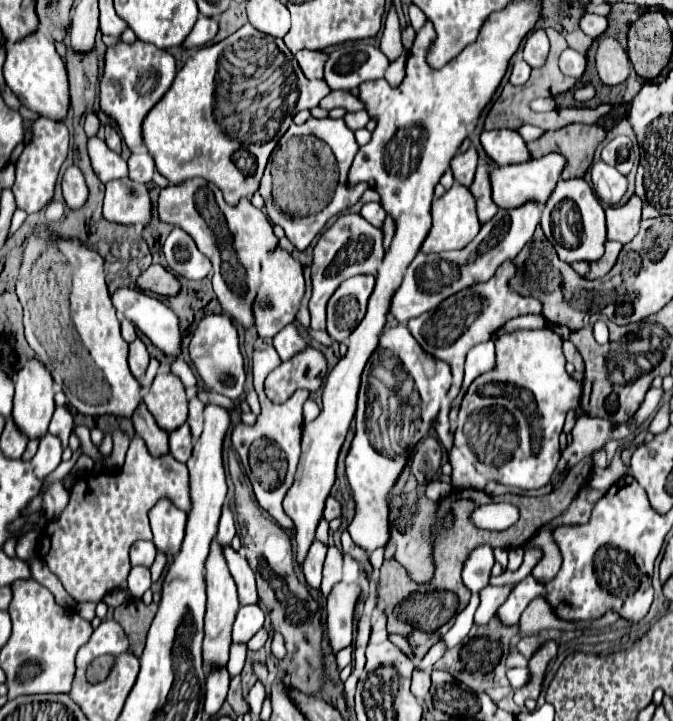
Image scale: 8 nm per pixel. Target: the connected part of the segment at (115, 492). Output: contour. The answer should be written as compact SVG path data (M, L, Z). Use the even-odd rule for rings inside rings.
M139 436L131 440L119 474L79 476L71 488L67 510L45 528L47 534L43 532L39 550L49 570L61 580L75 602L101 602L105 594L127 582L131 570L129 548L137 540L152 540L147 512L163 496L169 496L177 508L191 510L187 466L173 456L153 458Z

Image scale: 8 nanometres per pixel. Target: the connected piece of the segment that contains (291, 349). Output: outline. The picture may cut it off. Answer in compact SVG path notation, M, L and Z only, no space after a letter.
M297 324L285 326L275 338L273 338L273 346L279 352L281 360L291 360L295 354L299 354L301 350L305 350L309 346L307 336L299 330Z

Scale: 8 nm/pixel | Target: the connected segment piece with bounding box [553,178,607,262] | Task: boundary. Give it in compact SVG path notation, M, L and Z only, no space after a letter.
M562 180L557 183L555 192L565 192L559 194L557 200L571 198L581 212L583 220L583 234L581 234L581 244L579 244L579 262L597 262L605 254L605 242L607 242L607 224L605 224L605 212L591 190L591 186L581 180Z

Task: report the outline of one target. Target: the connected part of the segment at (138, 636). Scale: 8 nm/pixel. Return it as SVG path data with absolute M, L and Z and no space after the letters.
M129 590L125 596L125 602L115 608L115 620L119 620L119 624L123 624L127 636L129 636L129 654L133 654L133 656L143 654L147 632L155 618L155 612L157 612L157 604L145 606L143 600L133 598Z

